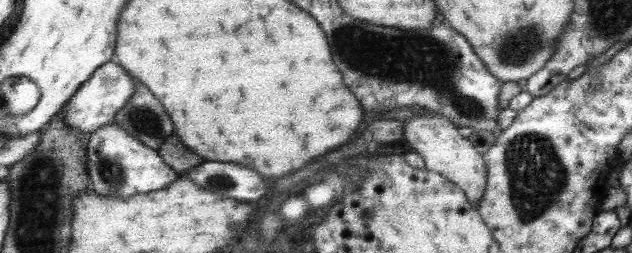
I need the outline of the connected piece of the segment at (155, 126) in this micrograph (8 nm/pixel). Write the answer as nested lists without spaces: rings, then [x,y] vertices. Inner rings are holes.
[[[134,80],[136,89],[129,103],[114,116],[113,125],[125,129],[146,147],[159,149],[174,132],[165,109],[150,88]]]

